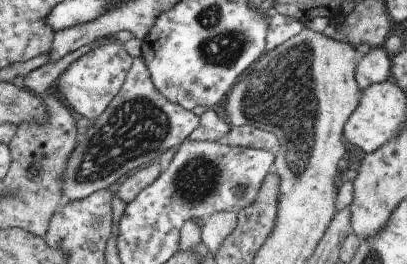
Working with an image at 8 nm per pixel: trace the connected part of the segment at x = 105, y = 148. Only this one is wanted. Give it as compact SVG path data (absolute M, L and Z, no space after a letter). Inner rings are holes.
M141 57L133 59L125 82L109 106L93 121L77 141L65 162L61 192L70 202L109 188L119 178L159 161L163 152L179 145L199 126L199 116L177 103L171 104L155 88L149 69Z

